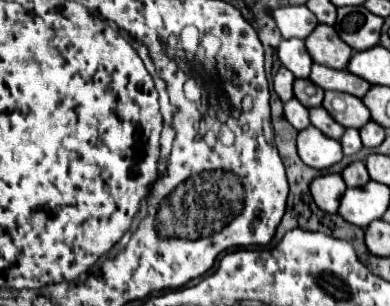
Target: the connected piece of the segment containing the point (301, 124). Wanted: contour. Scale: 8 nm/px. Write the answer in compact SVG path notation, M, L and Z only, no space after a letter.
M292 98L284 104L284 116L286 120L296 128L296 130L304 130L310 126L310 118L308 118L308 108L304 104L300 104L298 98Z

